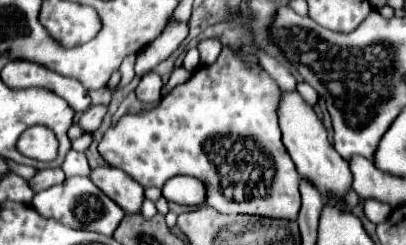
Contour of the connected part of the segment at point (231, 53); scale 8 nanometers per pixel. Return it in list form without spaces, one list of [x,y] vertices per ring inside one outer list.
[[[223,47],[215,63],[195,69],[185,83],[173,87],[157,105],[143,107],[135,115],[121,117],[115,127],[111,125],[103,133],[97,149],[107,165],[127,171],[143,187],[161,189],[165,181],[175,175],[191,175],[207,187],[205,205],[215,207],[219,213],[251,213],[261,217],[297,219],[301,209],[299,173],[281,143],[281,129],[277,123],[279,95],[279,87],[261,65],[243,61],[233,47]]]

